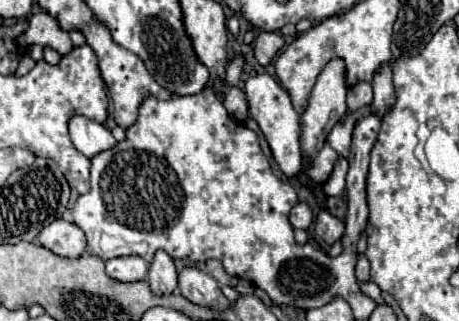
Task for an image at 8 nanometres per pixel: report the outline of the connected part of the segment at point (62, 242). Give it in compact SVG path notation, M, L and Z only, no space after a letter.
M56 219L44 227L36 241L60 257L80 257L86 249L82 229L64 219Z

